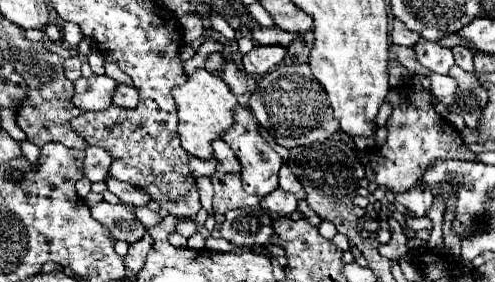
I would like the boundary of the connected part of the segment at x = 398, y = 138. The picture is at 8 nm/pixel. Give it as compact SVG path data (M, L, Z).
M409 89L409 97L399 97L399 91L391 91L387 95L387 101L391 101L393 105L393 113L387 119L387 131L389 131L387 143L377 153L371 155L371 165L367 167L369 175L373 175L373 179L379 185L385 185L395 193L401 193L413 187L419 175L423 175L425 167L437 157L467 159L467 161L477 159L477 153L473 153L463 143L459 133L439 113L435 113L429 91L413 93Z

